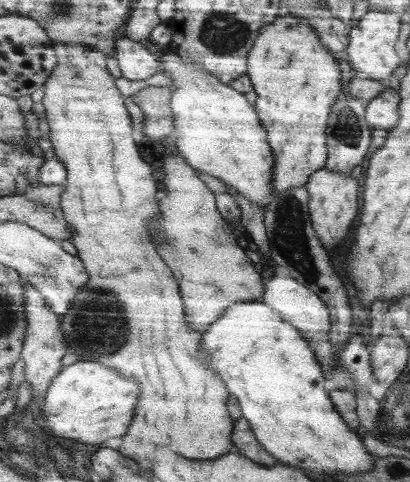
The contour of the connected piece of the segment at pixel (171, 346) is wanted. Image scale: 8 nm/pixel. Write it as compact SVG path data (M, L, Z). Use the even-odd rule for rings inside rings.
M57 43L59 65L45 85L43 103L52 127L52 143L56 155L69 169L67 191L63 194L63 209L69 225L75 229L71 242L78 249L91 281L81 288L71 310L63 315L63 331L68 349L79 361L95 361L117 369L124 377L133 377L141 385L139 409L135 425L131 425L125 445L119 448L125 455L143 465L151 445L169 447L175 453L191 459L213 459L231 449L234 419L227 409L229 391L220 378L208 369L202 359L203 332L191 328L185 320L185 308L180 285L167 263L157 253L149 232L149 221L159 217L159 205L153 197L157 183L153 181L151 165L143 161L139 151L140 137L135 131L133 115L125 96L117 87L117 77L107 67L107 53L85 43Z

